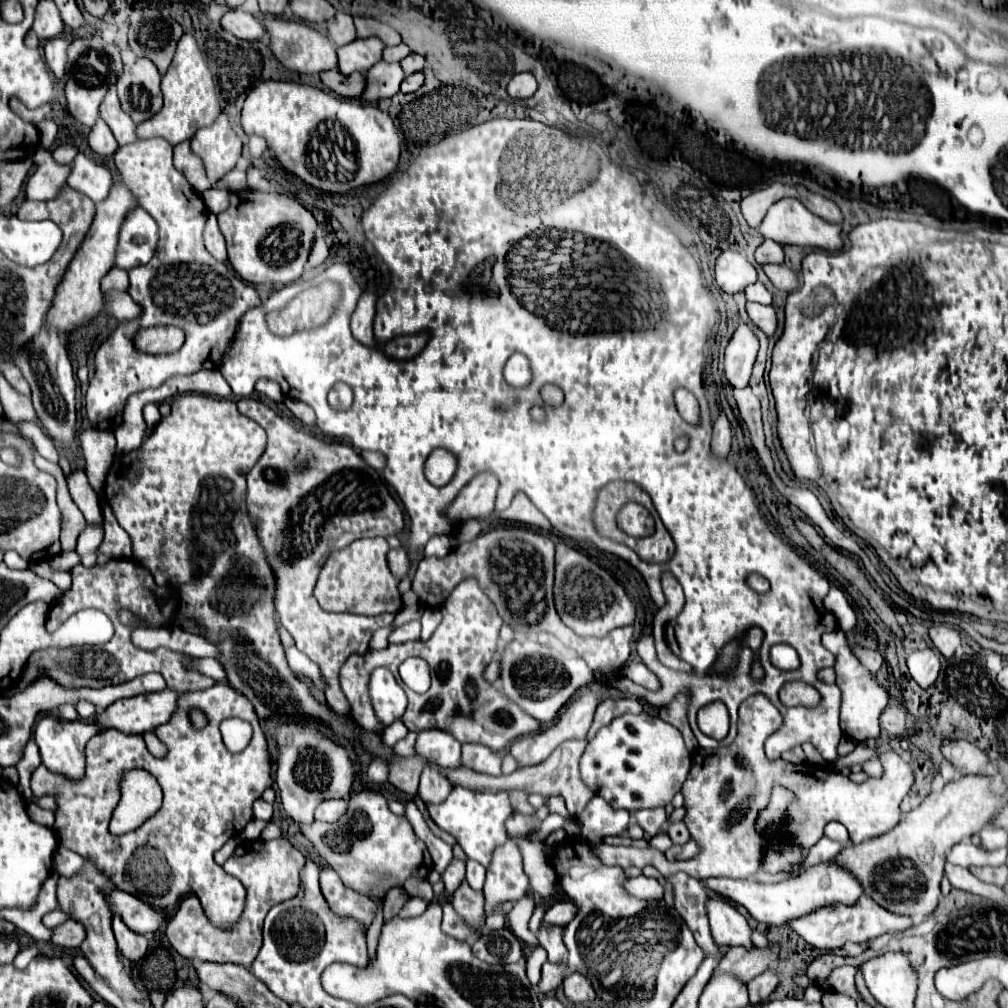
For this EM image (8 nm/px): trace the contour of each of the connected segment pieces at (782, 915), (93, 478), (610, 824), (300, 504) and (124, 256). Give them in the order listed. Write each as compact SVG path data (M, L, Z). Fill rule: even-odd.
M833 861L809 867L803 875L777 885L761 885L747 879L727 879L727 877L711 877L711 879L703 879L701 883L707 889L719 893L721 897L731 899L737 905L743 905L751 913L751 917L755 917L757 921L775 925L775 927L783 927L791 919L809 915L811 911L817 911L823 905L835 905L835 903L855 905L863 893L863 889L859 887L859 881L851 877L847 871L843 871L841 867L835 867Z
M86 429L77 432L77 437L83 447L85 455L85 473L95 489L95 493L101 497L101 487L105 481L105 473L111 465L116 454L116 439L112 431L101 431L100 429Z
M595 795L577 821L581 825L581 839L591 845L599 843L603 835L623 835L629 825L629 813L611 809L605 799Z
M247 397L239 399L237 407L243 415L259 423L265 433L267 433L267 449L257 461L257 465L249 471L247 475L247 509L249 517L255 525L255 531L259 535L259 541L267 553L267 559L275 571L277 577L277 595L275 595L275 605L279 619L283 627L291 633L295 639L295 645L299 651L303 651L309 659L313 659L325 681L327 681L327 691L325 699L331 709L337 713L349 713L349 703L339 687L339 669L347 661L351 653L365 653L369 649L369 639L371 635L385 627L391 625L395 619L393 615L377 615L377 617L365 617L365 615L353 615L353 613L327 613L319 607L319 603L313 599L313 583L317 581L319 569L327 555L335 549L341 549L349 545L355 539L361 537L387 537L387 535L397 535L403 529L403 511L399 505L393 501L389 495L389 489L383 481L383 477L369 467L353 447L343 445L343 443L325 443L313 435L307 435L305 431L293 427L287 419L279 417L271 407L265 403ZM267 469L275 469L283 485L273 485L267 479Z
M139 205L133 207L123 227L119 229L119 243L115 253L115 267L123 267L125 271L145 265L151 261L157 249L157 223L147 211L143 211Z

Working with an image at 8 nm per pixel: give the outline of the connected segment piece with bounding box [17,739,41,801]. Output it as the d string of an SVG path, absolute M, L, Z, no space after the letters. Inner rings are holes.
M31 739L31 741L27 743L27 747L25 747L25 755L23 755L23 759L21 759L19 765L17 765L17 771L19 774L17 789L26 801L29 801L33 796L30 787L31 773L33 773L39 765L41 765L39 749L35 747L35 741Z

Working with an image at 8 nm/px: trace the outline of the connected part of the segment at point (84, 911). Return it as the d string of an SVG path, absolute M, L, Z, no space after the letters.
M85 861L83 873L79 873L71 879L59 877L59 881L57 881L57 903L59 903L59 909L67 911L71 919L83 923L83 927L87 931L87 939L81 943L81 951L87 957L87 961L91 963L91 967L101 977L105 977L117 989L117 993L123 999L141 1001L143 999L141 993L137 991L133 979L123 969L123 963L119 961L117 943L115 943L115 937L113 937L113 931L111 931L111 909L109 909L107 899L105 899L105 891L111 889L111 887L113 887L113 883L103 873L99 873L89 861Z

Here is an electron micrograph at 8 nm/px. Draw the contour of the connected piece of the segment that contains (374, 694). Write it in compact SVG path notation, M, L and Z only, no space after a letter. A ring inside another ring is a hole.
M377 667L377 671L369 675L369 699L383 727L399 719L407 707L407 695L387 667Z

